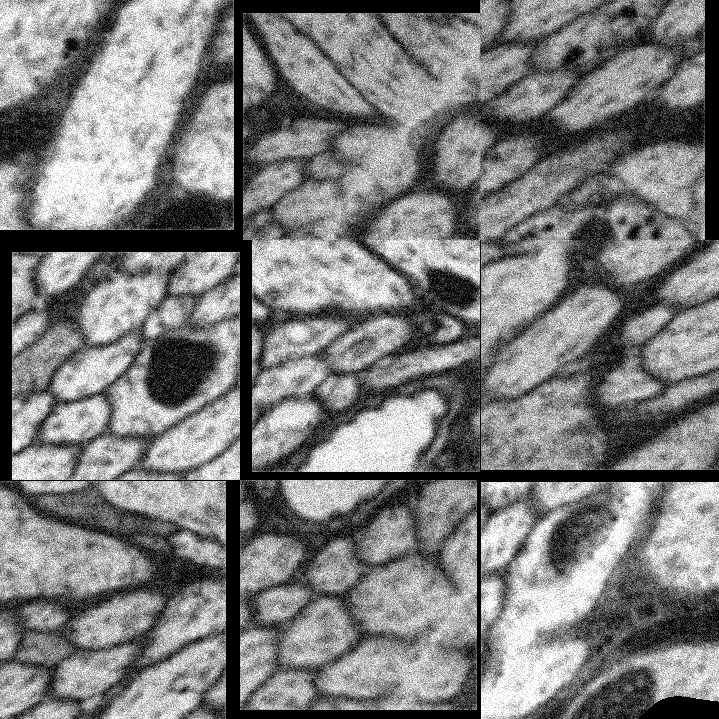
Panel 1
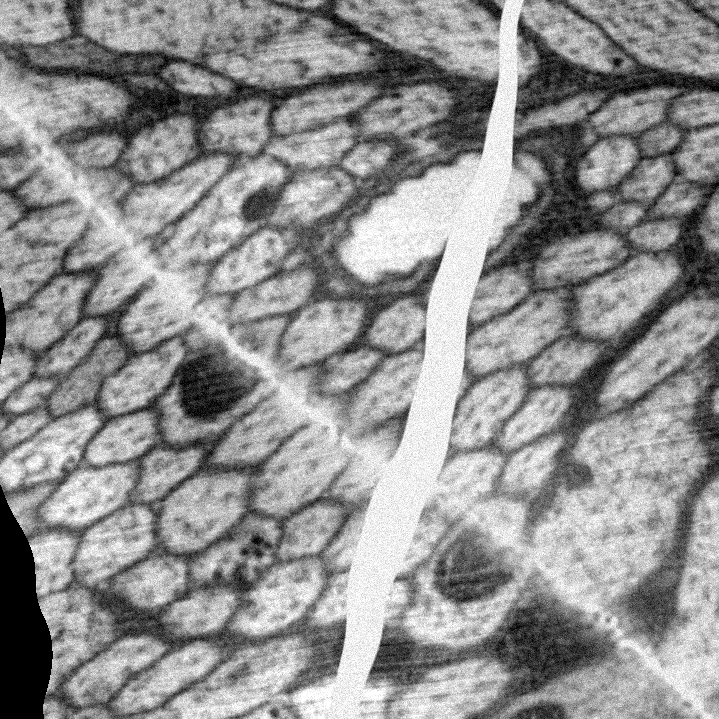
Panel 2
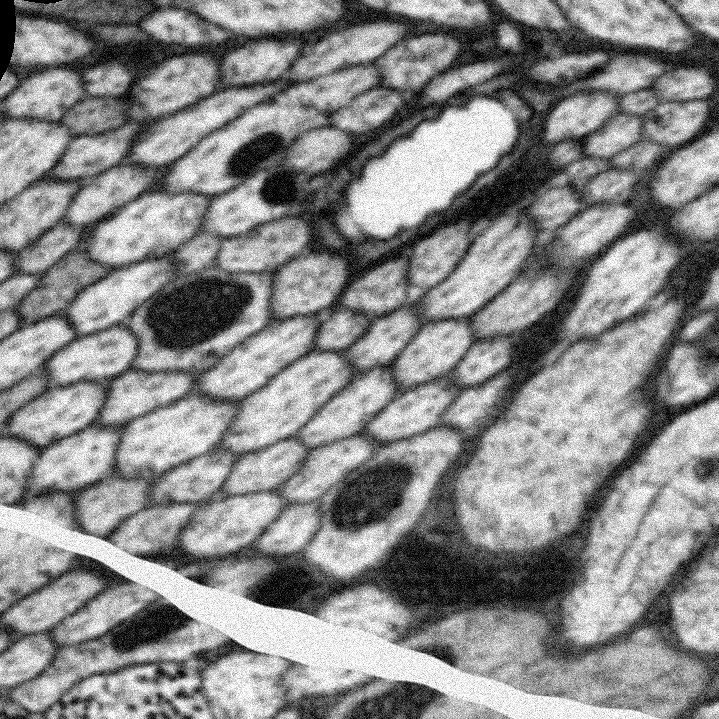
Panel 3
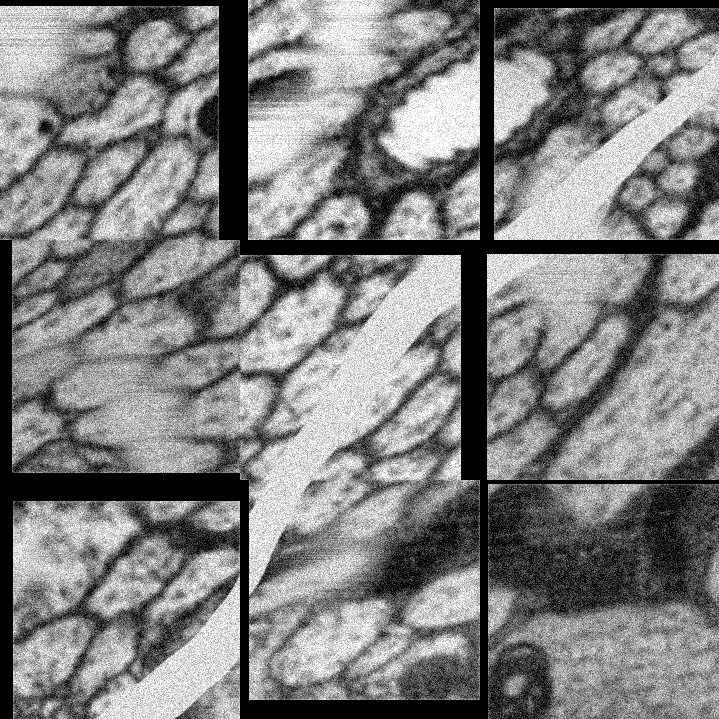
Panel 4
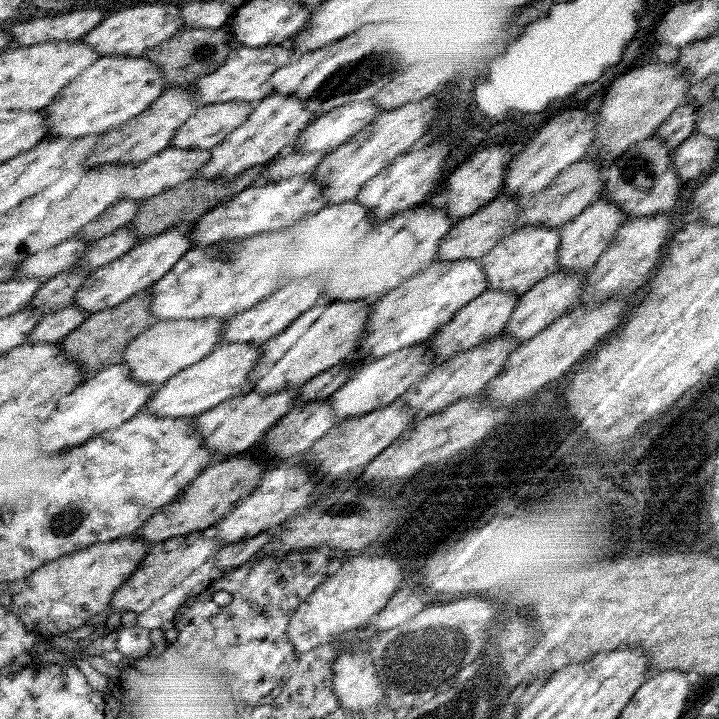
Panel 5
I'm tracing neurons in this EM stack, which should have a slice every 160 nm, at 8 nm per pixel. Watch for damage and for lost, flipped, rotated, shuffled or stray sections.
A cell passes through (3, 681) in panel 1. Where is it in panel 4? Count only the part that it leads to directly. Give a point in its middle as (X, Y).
(139, 102)

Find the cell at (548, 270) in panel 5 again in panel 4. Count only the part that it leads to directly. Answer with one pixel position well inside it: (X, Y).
(502, 349)

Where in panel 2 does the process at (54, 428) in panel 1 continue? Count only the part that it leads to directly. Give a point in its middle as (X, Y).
(125, 441)

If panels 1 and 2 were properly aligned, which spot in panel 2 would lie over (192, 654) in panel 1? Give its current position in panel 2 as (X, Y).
(223, 199)

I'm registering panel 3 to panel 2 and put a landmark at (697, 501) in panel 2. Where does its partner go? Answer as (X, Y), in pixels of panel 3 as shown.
(605, 495)

